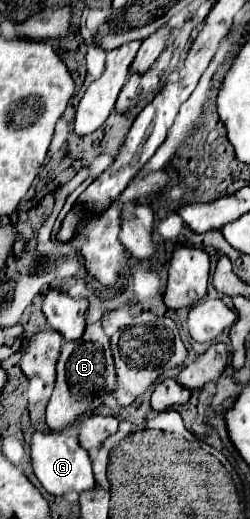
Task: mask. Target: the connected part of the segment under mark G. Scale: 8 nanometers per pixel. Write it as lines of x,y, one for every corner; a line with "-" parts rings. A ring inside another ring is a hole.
35,432
33,442
31,442
31,460
35,468
35,476
43,484
43,488
49,494
63,496
67,492
85,492
89,488
95,488
95,476
93,476
93,466
91,466
91,454
77,444
77,436
73,432

